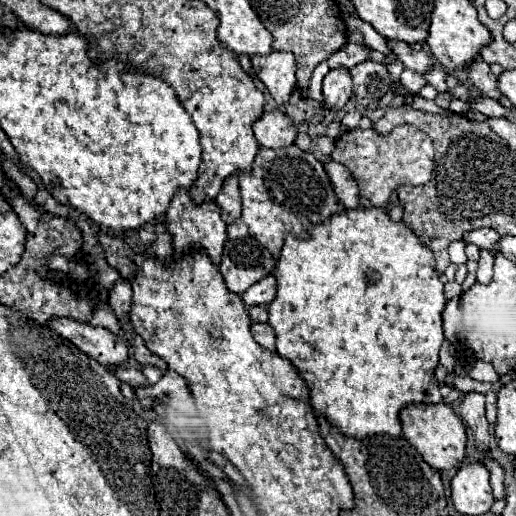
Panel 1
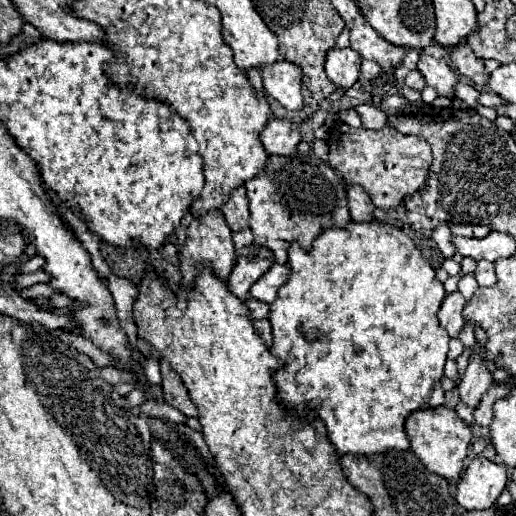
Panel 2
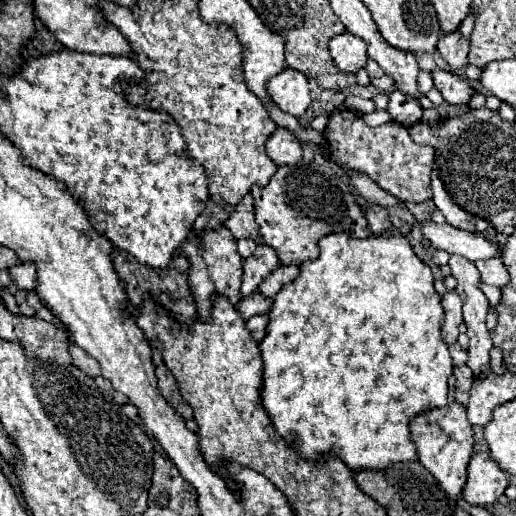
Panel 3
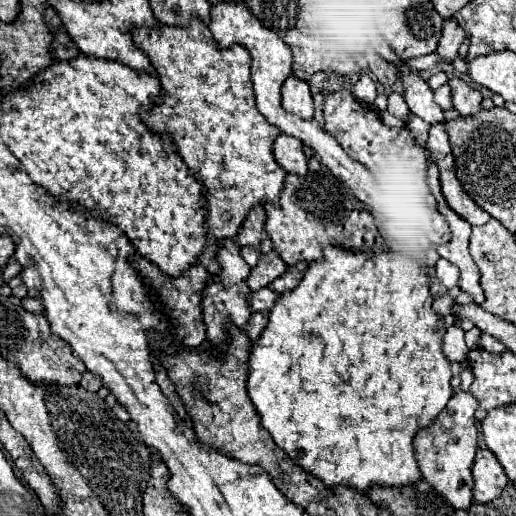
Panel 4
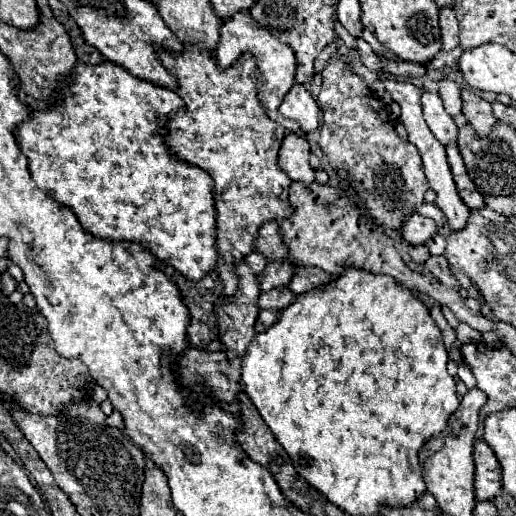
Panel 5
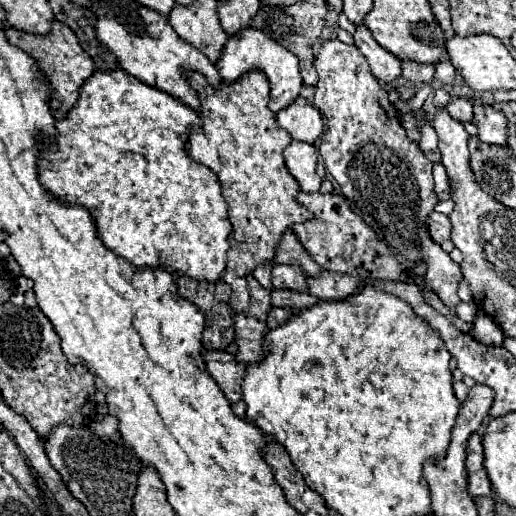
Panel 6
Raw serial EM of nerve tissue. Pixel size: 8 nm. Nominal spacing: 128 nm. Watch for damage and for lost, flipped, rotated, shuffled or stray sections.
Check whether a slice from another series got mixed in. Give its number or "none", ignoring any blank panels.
none

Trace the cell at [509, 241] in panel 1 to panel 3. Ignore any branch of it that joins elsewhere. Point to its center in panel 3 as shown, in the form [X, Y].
[470, 245]

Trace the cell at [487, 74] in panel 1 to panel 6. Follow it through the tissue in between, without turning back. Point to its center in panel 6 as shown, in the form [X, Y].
[442, 9]

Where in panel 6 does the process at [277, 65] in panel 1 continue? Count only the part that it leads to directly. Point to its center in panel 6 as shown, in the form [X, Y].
[304, 122]

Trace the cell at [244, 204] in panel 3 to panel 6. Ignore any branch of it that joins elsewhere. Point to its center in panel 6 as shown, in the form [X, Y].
[291, 252]

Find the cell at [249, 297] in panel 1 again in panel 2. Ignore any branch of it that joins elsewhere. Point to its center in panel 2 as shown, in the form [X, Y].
[266, 289]

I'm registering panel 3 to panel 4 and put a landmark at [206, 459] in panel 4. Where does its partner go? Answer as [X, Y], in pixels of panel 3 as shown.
[206, 459]

